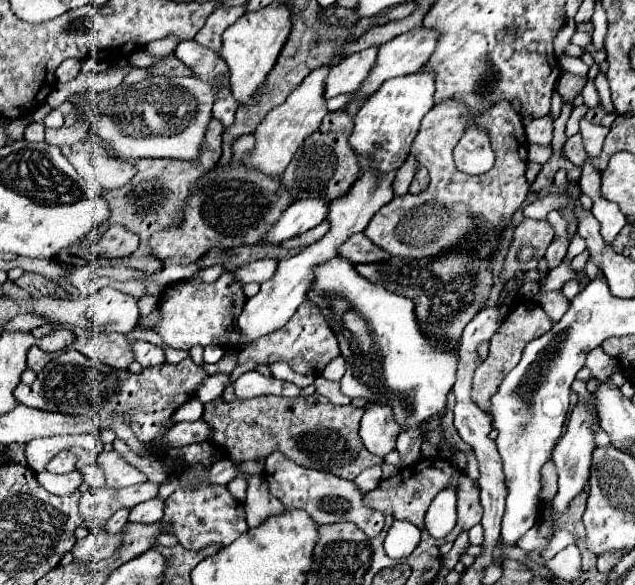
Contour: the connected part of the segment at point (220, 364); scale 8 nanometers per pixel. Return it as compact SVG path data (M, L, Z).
M223 356L217 363L208 364L203 363L202 367L208 375L216 373L228 373L231 374L237 365L236 356Z

